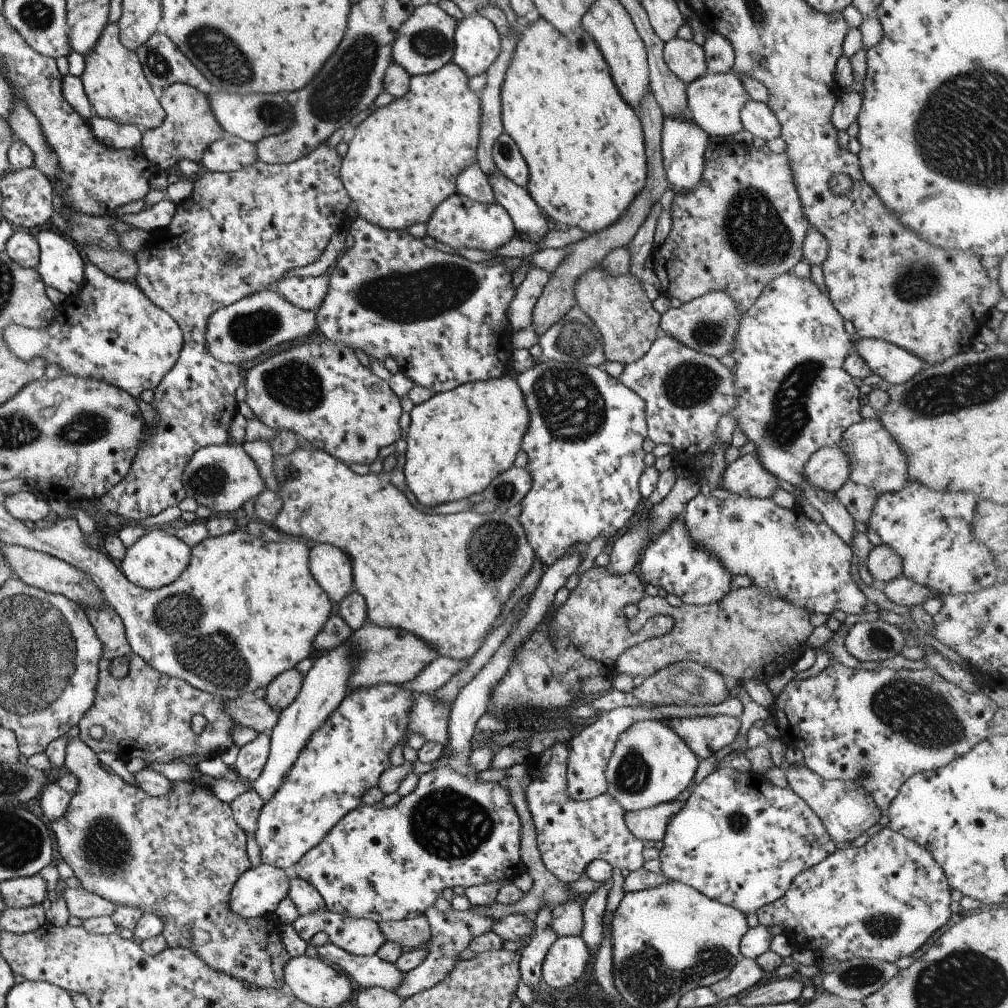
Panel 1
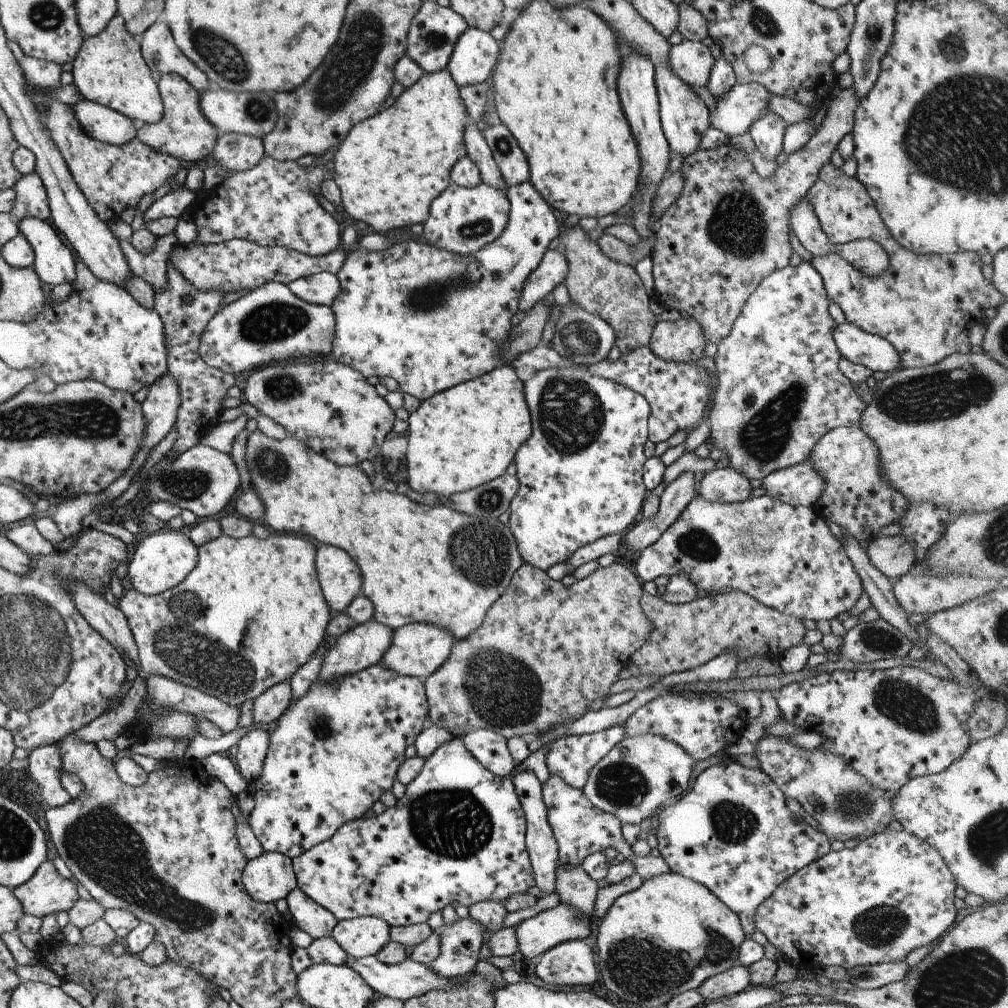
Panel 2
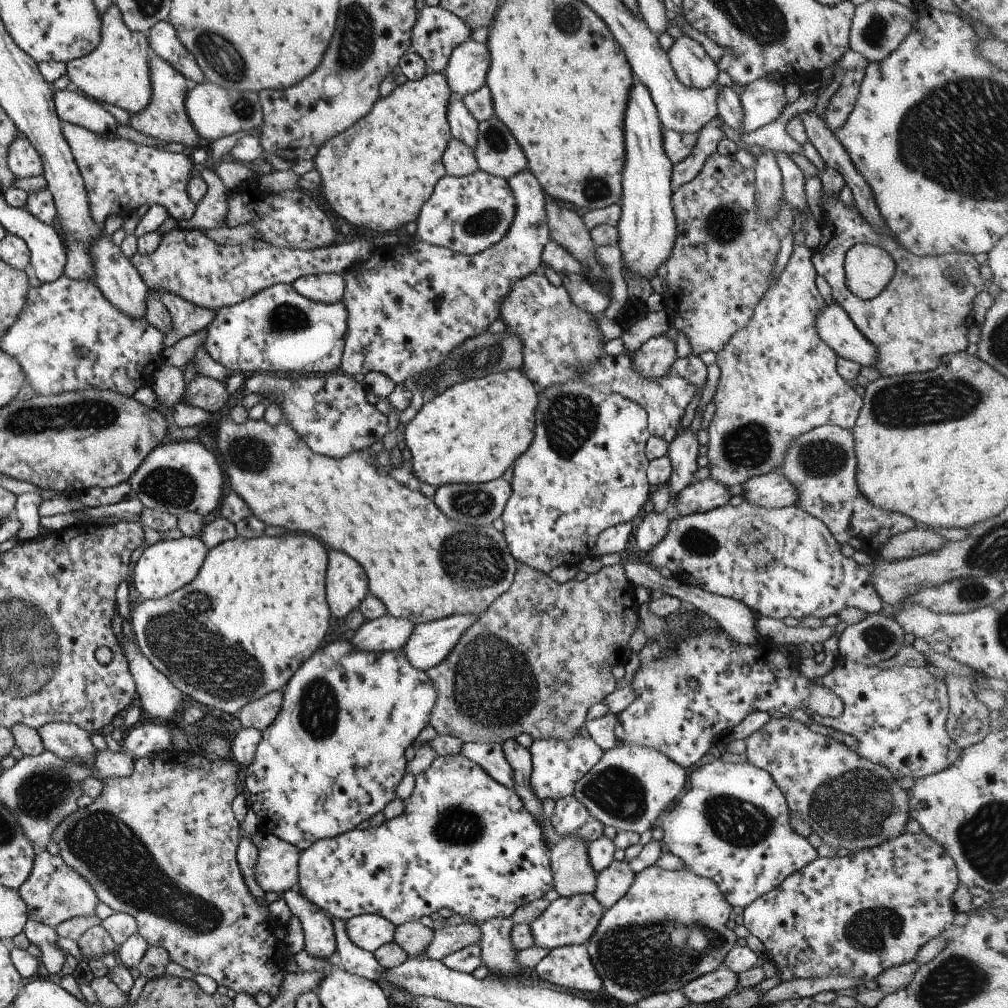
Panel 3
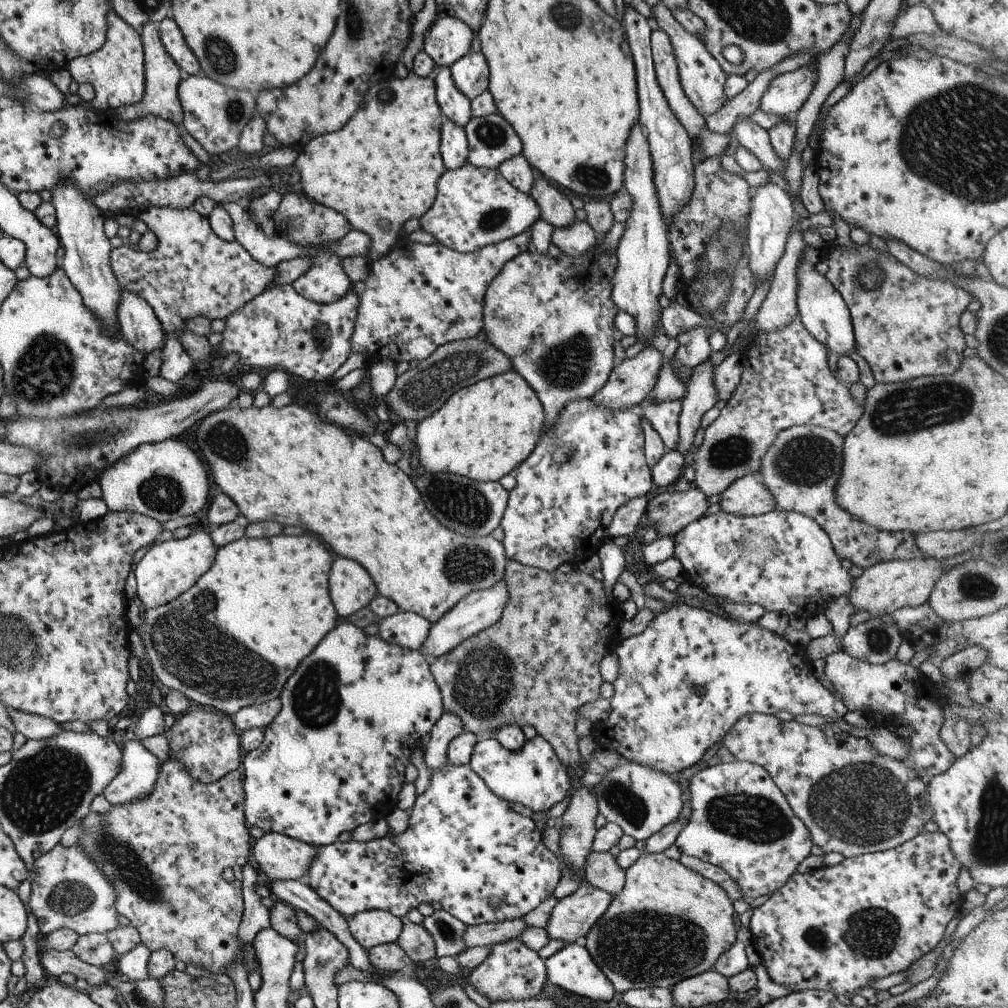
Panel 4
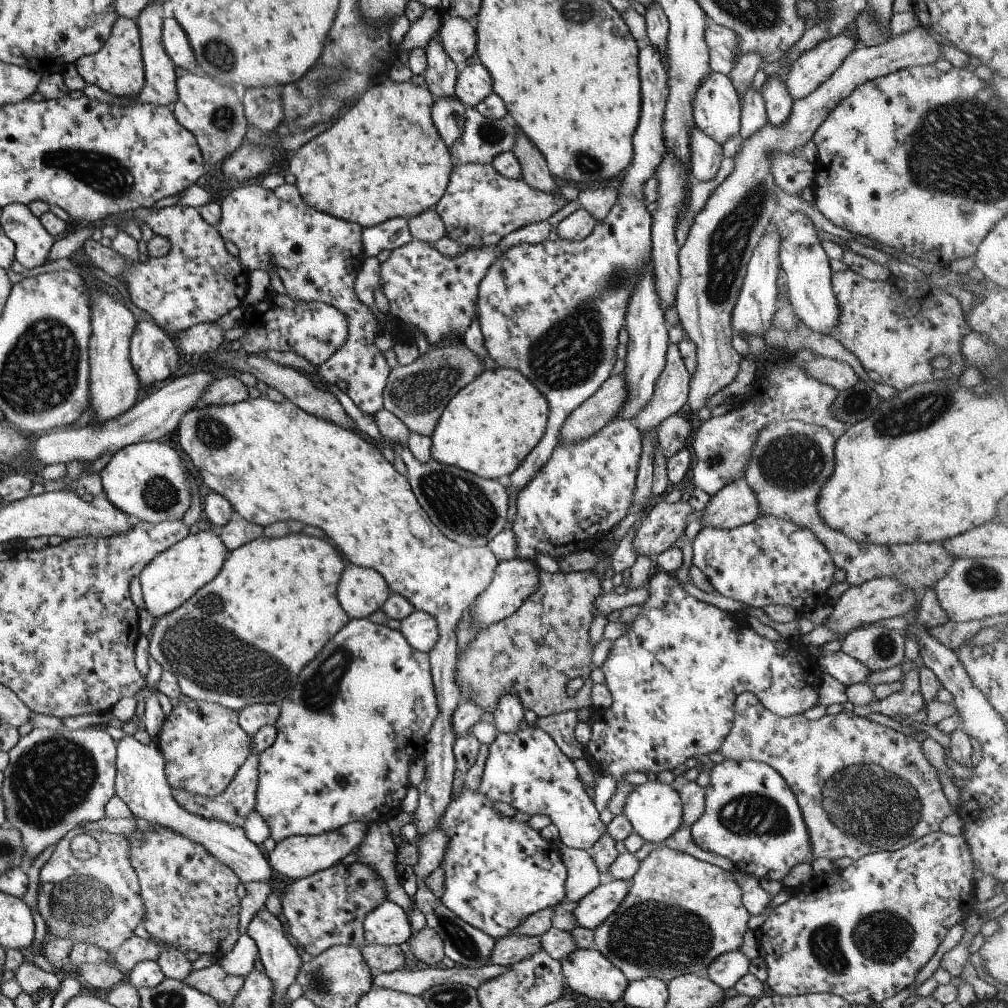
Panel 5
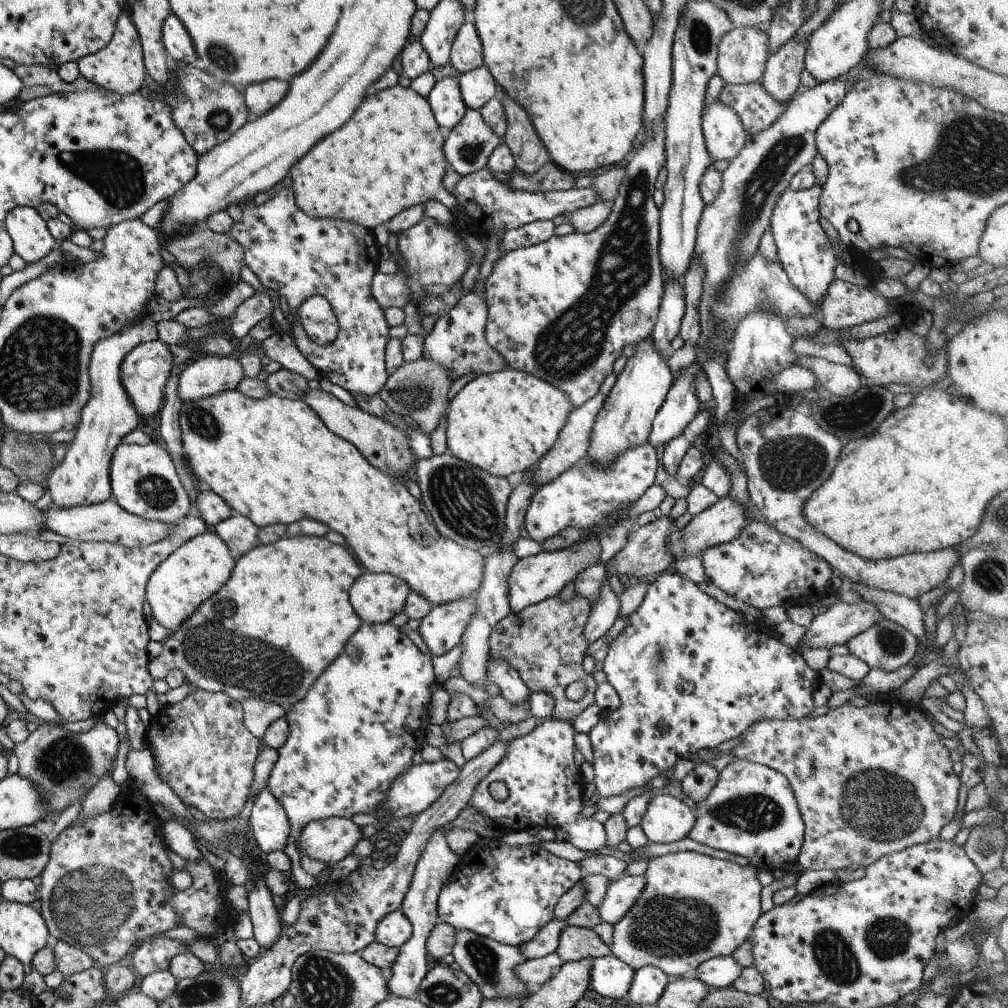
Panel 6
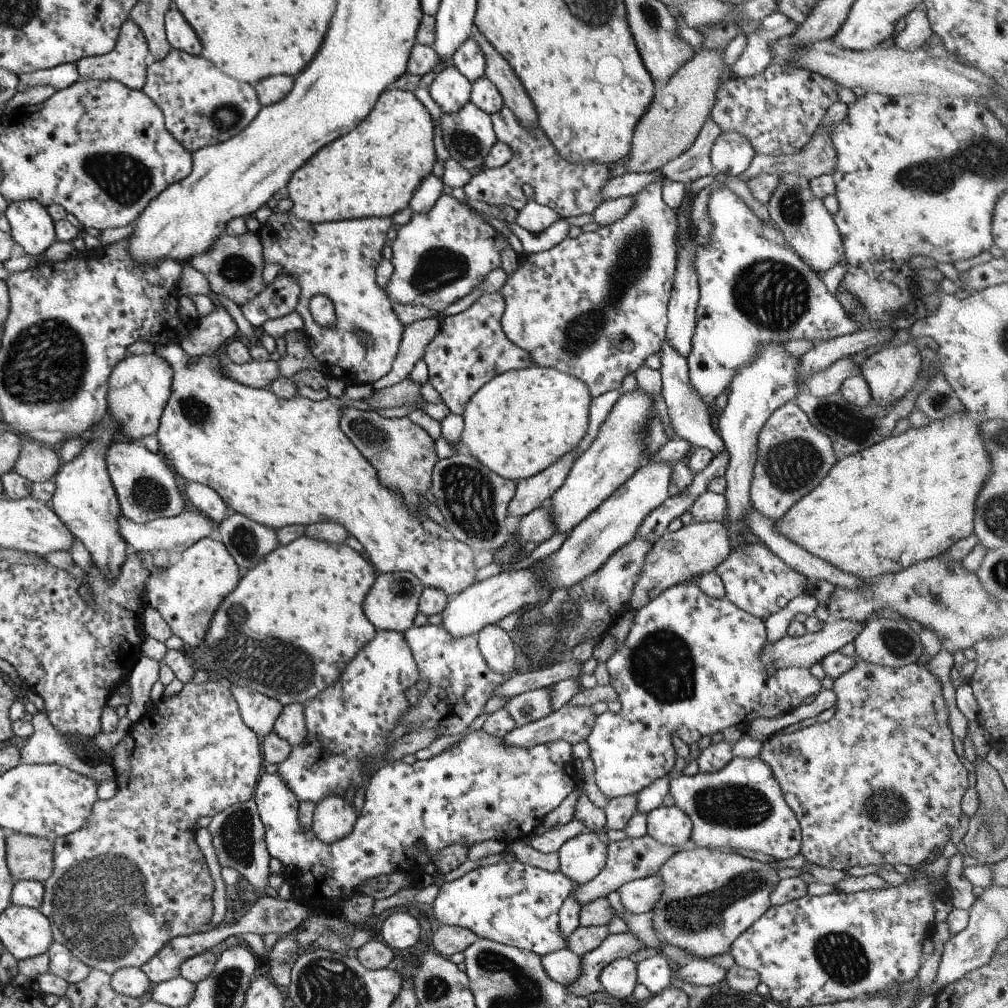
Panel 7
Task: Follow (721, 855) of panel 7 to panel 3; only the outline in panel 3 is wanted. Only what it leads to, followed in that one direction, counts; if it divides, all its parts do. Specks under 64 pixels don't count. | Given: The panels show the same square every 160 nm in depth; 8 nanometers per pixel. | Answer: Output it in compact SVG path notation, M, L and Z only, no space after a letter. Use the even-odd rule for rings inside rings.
M649 865L642 868L639 872L634 874L632 883L625 891L625 894L608 909L604 909L593 934L586 942L586 949L589 960L597 973L597 976L601 979L603 988L607 991L607 994L619 1002L625 1002L625 1004L634 1004L637 999L645 998L646 996L664 993L667 991L680 991L684 984L687 984L690 980L701 976L702 974L715 970L723 961L724 956L734 947L737 937L731 931L732 919L732 906L725 900L724 894L718 889L718 886L707 877L700 877L687 869L681 869L676 871L663 870L657 865Z

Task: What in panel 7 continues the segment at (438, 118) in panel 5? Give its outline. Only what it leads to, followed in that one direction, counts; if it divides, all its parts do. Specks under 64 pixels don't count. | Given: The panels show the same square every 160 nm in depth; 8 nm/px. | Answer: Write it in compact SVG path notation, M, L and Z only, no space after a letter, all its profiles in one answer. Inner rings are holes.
M445 65L440 72L435 73L435 77L428 85L428 93L433 102L439 106L441 112L447 114L457 112L468 101L470 90L471 83L453 65Z

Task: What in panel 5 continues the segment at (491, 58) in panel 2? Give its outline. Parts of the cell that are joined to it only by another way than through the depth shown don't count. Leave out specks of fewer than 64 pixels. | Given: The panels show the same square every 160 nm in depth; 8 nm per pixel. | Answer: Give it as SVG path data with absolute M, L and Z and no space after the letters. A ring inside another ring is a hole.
M469 64L457 74L454 96L466 107L474 107L492 92L491 77L481 64Z

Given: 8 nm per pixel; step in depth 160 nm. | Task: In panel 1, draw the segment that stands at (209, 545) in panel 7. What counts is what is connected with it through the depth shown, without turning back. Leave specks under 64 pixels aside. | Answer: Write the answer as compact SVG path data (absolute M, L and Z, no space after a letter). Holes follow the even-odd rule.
M153 527L133 544L125 548L125 555L117 562L125 578L145 590L157 590L171 584L187 568L190 546L178 539L168 527Z

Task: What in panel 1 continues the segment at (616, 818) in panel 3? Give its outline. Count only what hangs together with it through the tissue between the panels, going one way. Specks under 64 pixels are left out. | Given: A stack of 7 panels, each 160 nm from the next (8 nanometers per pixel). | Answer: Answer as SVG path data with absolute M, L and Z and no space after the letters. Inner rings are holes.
M634 721L615 741L604 768L605 793L625 811L638 811L671 803L679 792L691 786L699 759L689 747L661 721Z

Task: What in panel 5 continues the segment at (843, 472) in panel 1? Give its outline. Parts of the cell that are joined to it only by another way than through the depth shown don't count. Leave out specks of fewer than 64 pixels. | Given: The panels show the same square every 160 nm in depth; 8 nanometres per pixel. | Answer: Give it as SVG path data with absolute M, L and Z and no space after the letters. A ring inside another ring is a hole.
M741 477L709 497L705 508L694 516L703 527L729 530L753 522L760 514L755 493Z

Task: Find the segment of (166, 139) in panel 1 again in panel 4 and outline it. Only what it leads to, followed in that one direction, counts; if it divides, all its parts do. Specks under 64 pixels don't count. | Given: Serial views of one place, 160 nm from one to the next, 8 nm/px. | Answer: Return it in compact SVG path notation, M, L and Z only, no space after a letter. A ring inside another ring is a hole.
M145 22L140 28L140 41L142 42L142 63L144 74L144 89L140 101L121 105L115 109L119 120L129 122L136 118L152 114L156 117L164 118L172 122L176 127L181 128L182 108L177 96L177 87L181 76L179 76L179 67L173 62L173 59L165 52L161 44L157 24Z

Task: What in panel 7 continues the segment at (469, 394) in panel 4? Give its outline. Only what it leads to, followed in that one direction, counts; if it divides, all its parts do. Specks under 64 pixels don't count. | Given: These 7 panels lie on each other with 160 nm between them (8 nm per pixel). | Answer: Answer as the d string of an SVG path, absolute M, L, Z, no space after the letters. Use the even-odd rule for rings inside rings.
M549 367L511 369L486 382L462 414L462 448L501 478L518 482L577 447L587 430L592 396L578 378Z

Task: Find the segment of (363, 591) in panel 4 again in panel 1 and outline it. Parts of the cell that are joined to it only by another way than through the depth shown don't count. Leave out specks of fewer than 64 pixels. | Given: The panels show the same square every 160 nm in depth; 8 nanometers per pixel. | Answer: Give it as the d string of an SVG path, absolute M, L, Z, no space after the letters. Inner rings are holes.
M319 543L309 548L308 569L334 605L353 590L351 564L335 545Z

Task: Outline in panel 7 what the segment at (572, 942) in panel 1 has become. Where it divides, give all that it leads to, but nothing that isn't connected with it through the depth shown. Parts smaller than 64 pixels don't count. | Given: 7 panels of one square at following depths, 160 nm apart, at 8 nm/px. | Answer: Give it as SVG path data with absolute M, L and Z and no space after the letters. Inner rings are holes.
M615 959L606 964L599 973L598 981L609 996L627 998L636 985L636 963L629 959Z

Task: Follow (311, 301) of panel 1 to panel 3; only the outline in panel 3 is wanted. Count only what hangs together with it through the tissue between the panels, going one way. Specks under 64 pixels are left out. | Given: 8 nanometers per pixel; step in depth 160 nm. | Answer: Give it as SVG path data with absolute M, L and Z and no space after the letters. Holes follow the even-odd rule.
M319 273L296 278L290 284L297 294L318 303L341 301L344 278L341 273Z

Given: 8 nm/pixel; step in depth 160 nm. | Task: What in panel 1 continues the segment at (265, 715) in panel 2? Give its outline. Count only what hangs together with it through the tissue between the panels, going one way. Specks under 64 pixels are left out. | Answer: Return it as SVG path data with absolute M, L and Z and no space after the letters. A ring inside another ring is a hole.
M295 668L283 671L265 687L265 695L262 699L274 711L282 711L297 696L302 678Z

